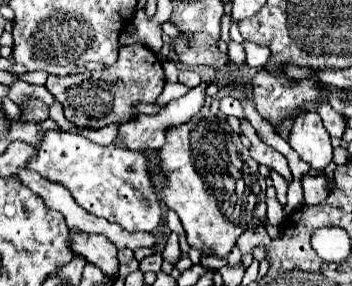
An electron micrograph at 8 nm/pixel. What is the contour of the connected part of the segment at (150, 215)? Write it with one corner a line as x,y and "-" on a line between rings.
47,131
37,157
29,161
29,169
67,185
87,213
117,223
127,231
155,231
161,223
161,203
149,177
145,153
131,153
115,143
101,147
79,135

